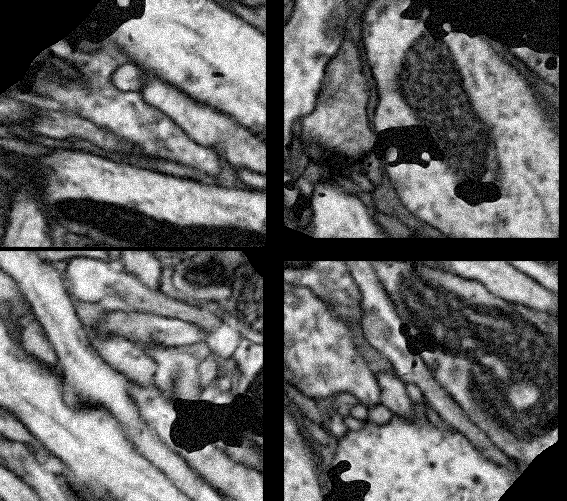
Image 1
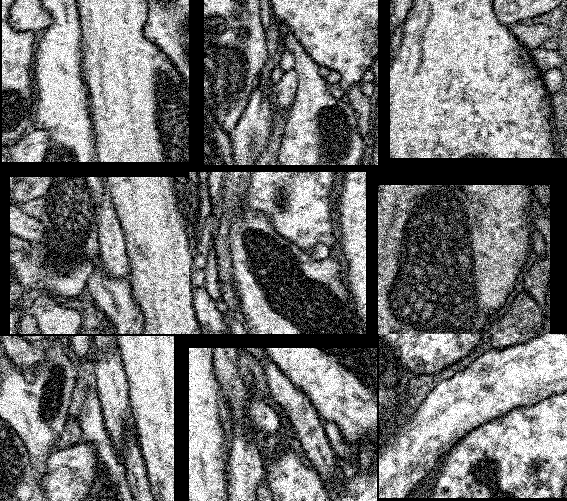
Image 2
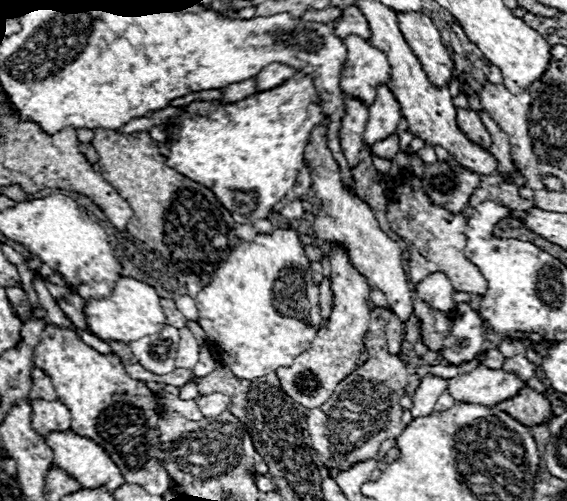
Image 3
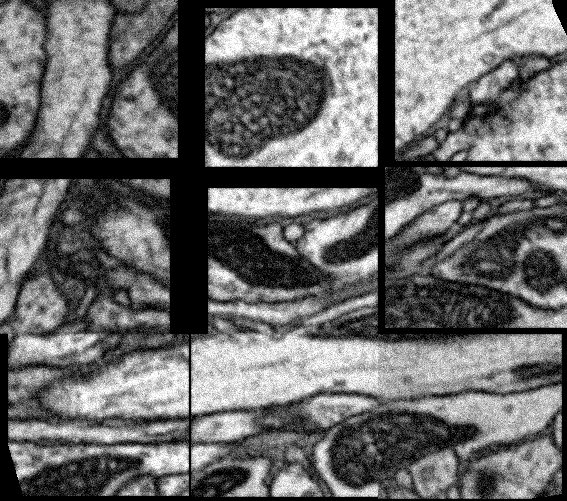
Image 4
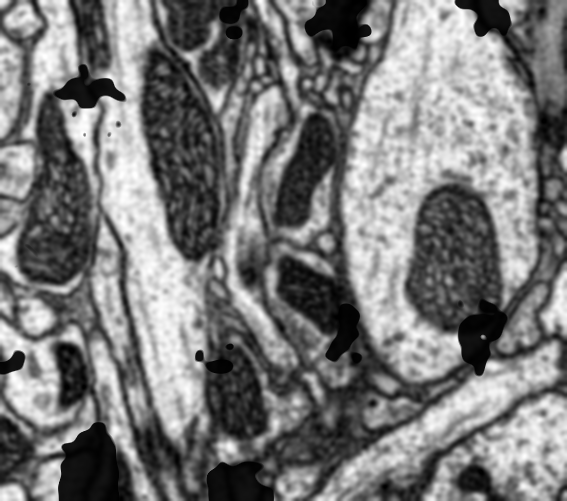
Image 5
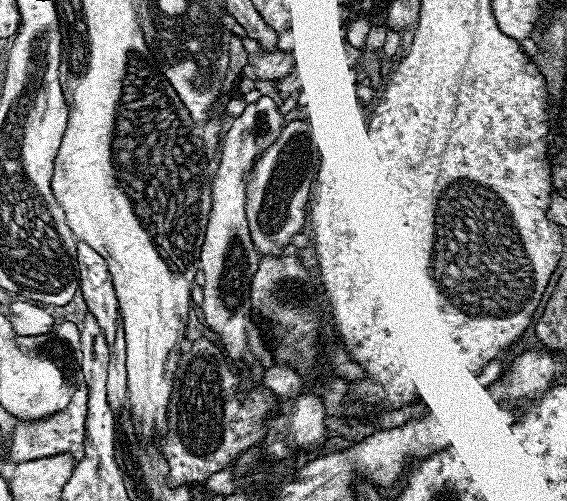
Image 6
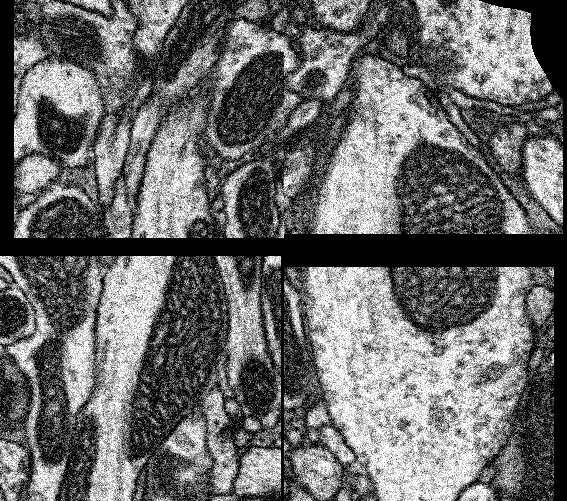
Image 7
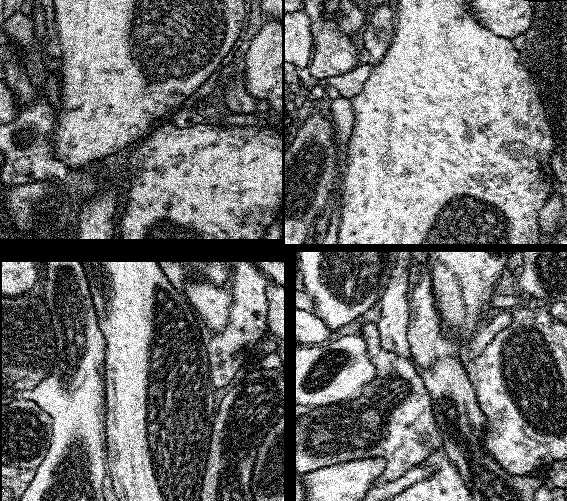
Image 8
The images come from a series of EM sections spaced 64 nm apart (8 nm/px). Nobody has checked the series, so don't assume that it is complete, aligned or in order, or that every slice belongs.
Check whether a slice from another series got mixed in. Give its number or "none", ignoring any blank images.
3

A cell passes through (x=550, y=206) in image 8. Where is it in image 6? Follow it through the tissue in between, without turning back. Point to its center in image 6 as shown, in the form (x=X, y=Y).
(x=563, y=213)

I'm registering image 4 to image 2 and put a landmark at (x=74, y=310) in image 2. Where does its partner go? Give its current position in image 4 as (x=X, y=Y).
(x=303, y=461)

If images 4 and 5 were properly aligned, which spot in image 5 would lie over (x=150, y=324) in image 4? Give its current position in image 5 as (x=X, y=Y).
(x=250, y=373)

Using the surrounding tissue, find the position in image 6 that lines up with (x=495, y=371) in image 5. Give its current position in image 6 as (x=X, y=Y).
(x=532, y=361)

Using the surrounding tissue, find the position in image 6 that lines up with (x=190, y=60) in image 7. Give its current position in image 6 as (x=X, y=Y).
(x=134, y=440)

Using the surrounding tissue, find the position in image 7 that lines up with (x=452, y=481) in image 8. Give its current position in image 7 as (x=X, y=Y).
(x=175, y=4)

